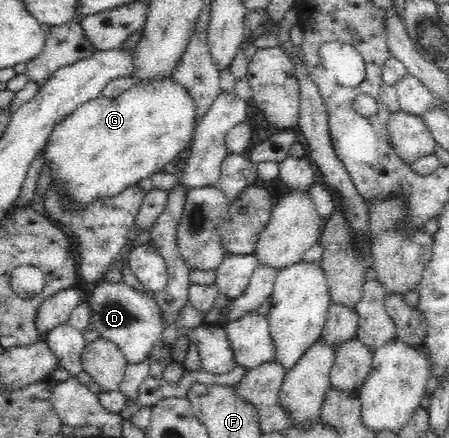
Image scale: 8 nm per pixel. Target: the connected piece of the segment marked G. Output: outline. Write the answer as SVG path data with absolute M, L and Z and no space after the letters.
M154 77L152 81L138 81L128 91L115 98L102 95L79 105L70 115L59 121L46 143L46 167L54 180L66 184L66 198L80 206L89 207L97 200L115 197L144 178L151 178L168 163L191 147L197 126L194 100L171 77Z

